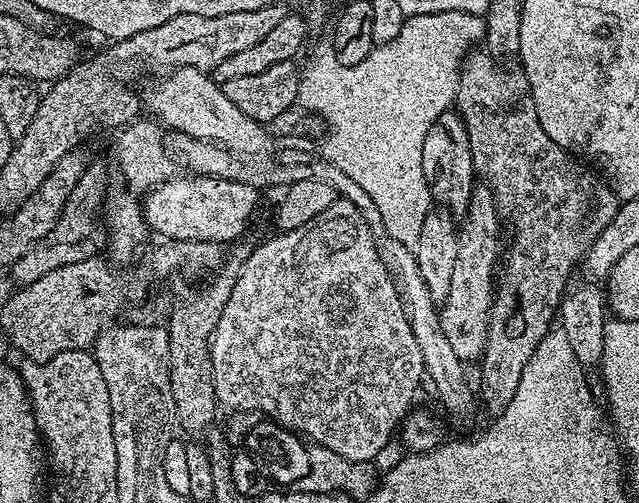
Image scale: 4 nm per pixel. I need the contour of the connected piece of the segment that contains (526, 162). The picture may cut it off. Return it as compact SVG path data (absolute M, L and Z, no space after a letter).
M483 49L472 50L463 61L453 107L469 133L475 174L490 187L500 220L511 226L511 244L507 247L507 260L504 263L502 260L497 275L491 312L487 314L487 340L483 343L478 364L477 387L481 392L482 406L484 403L491 410L490 414L497 416L507 408L509 401L513 401L513 393L517 393L517 385L521 385L522 375L528 371L537 345L541 345L547 332L552 330L561 296L568 286L567 277L575 262L586 256L601 229L613 221L621 200L586 162L557 145L557 141L541 129L541 117L537 117L537 105L522 66L500 62Z

